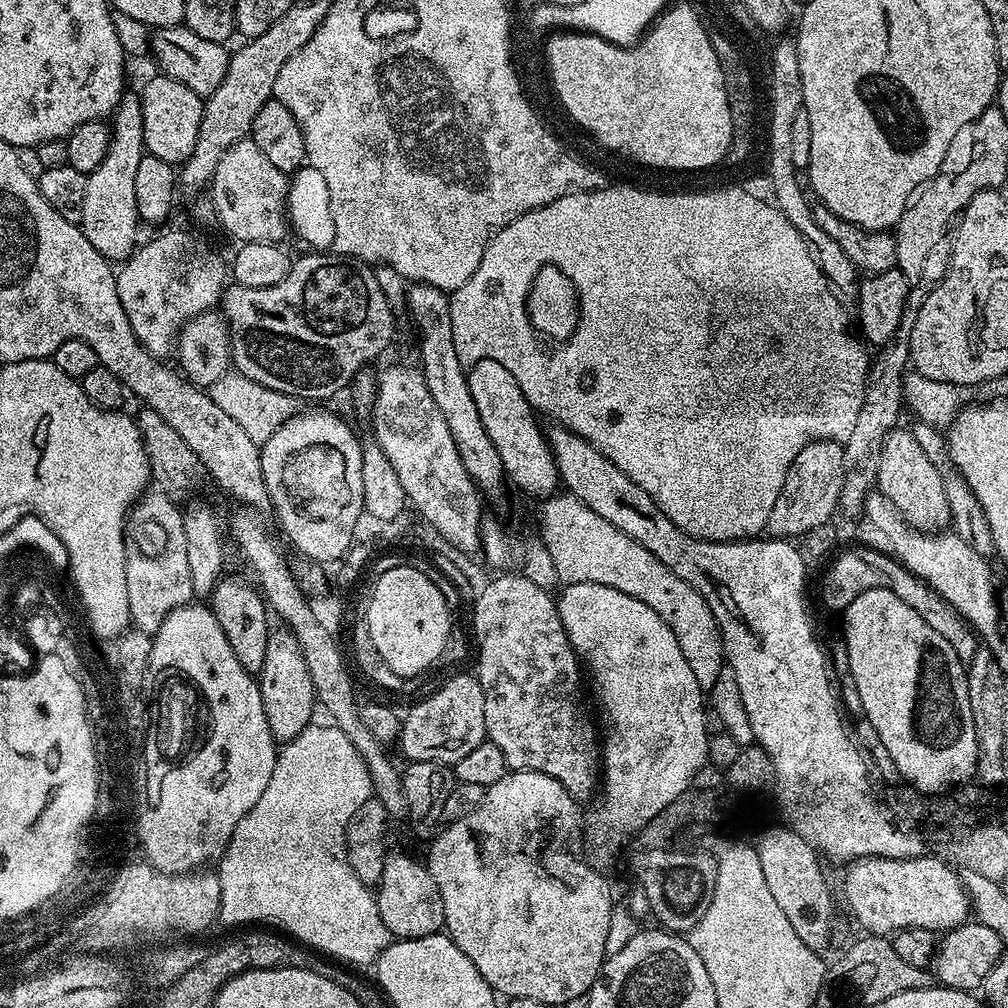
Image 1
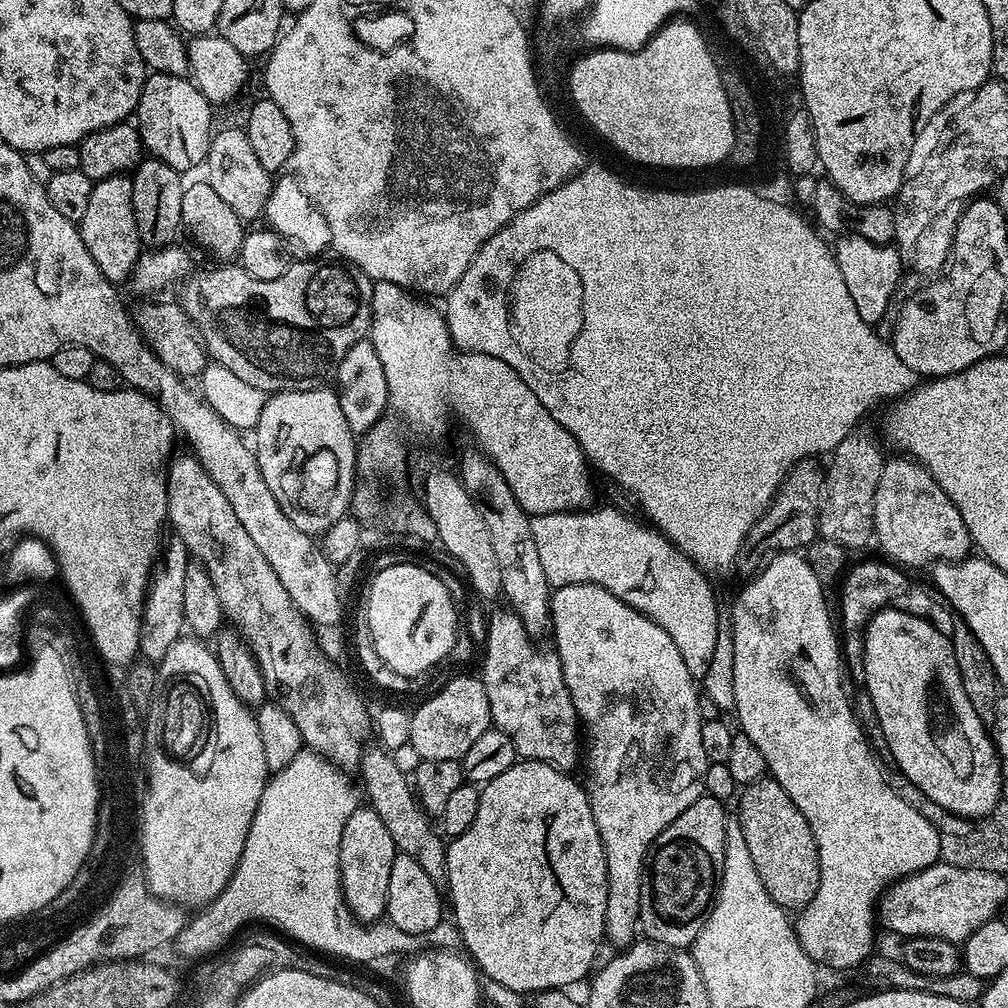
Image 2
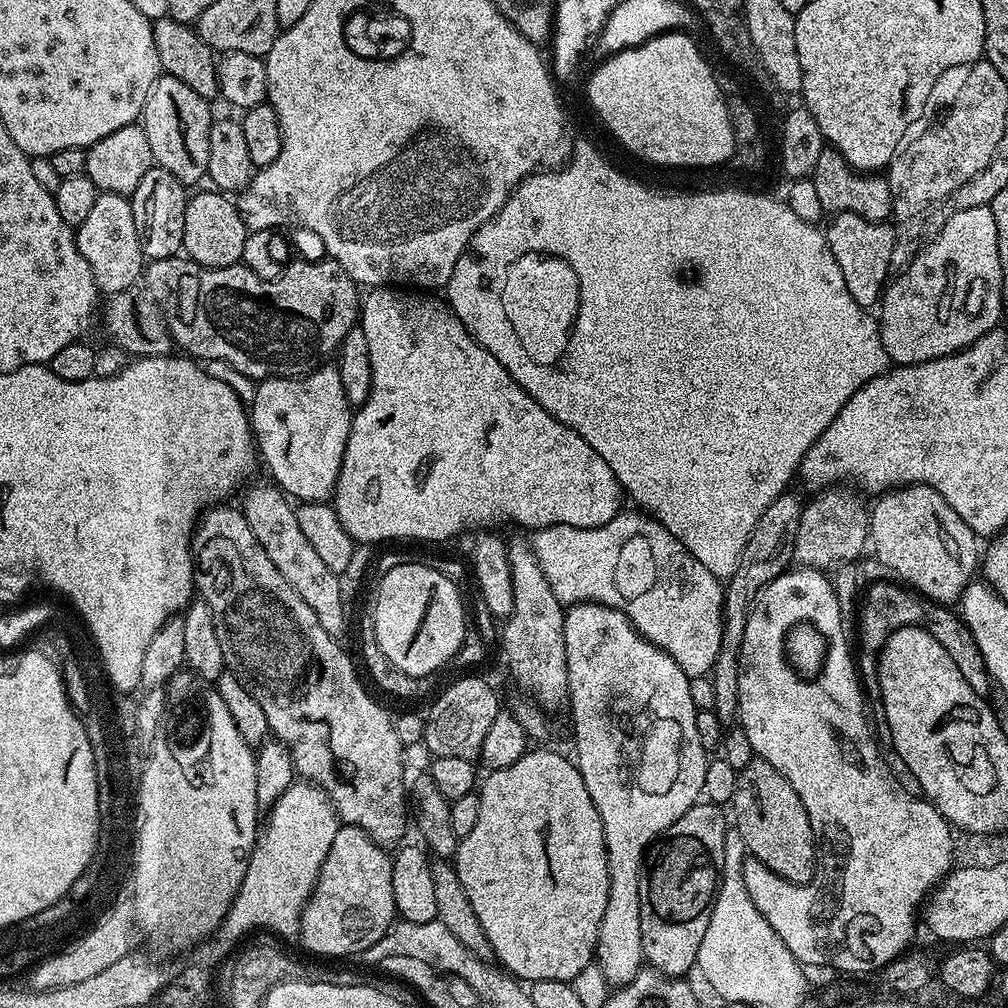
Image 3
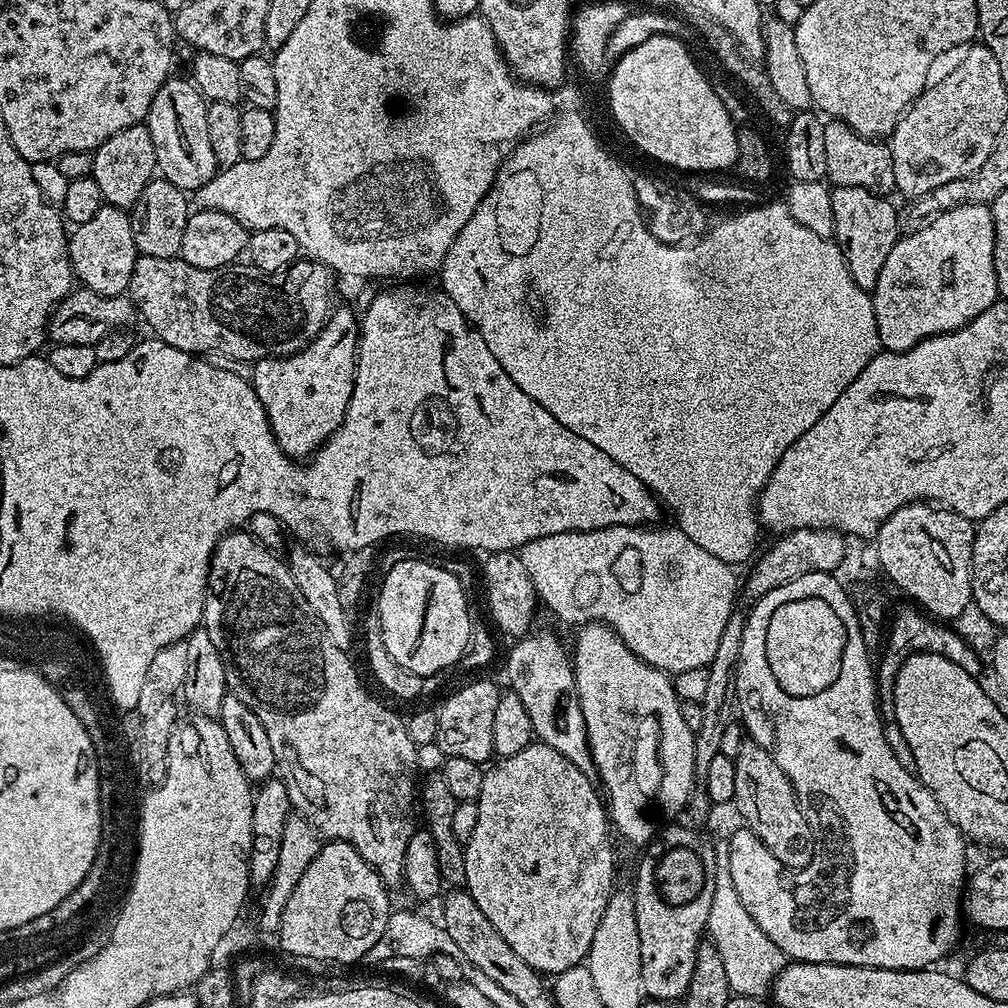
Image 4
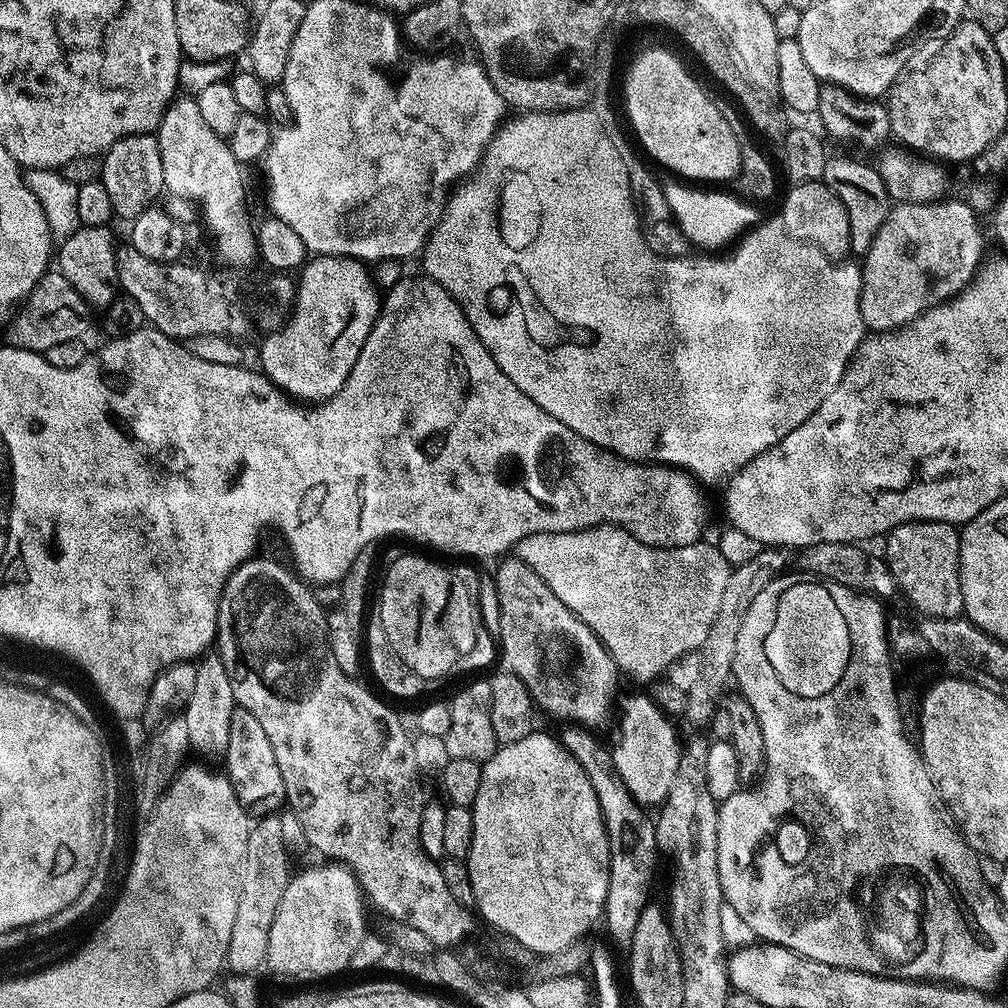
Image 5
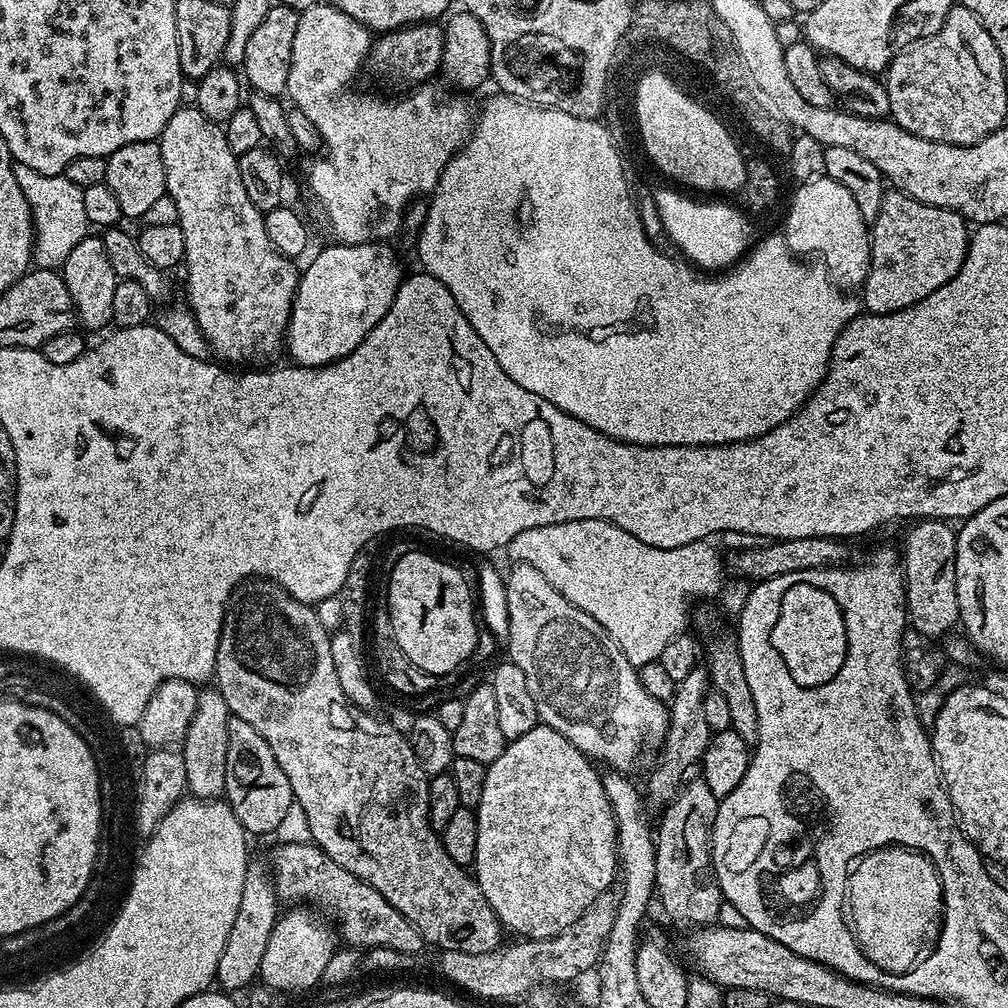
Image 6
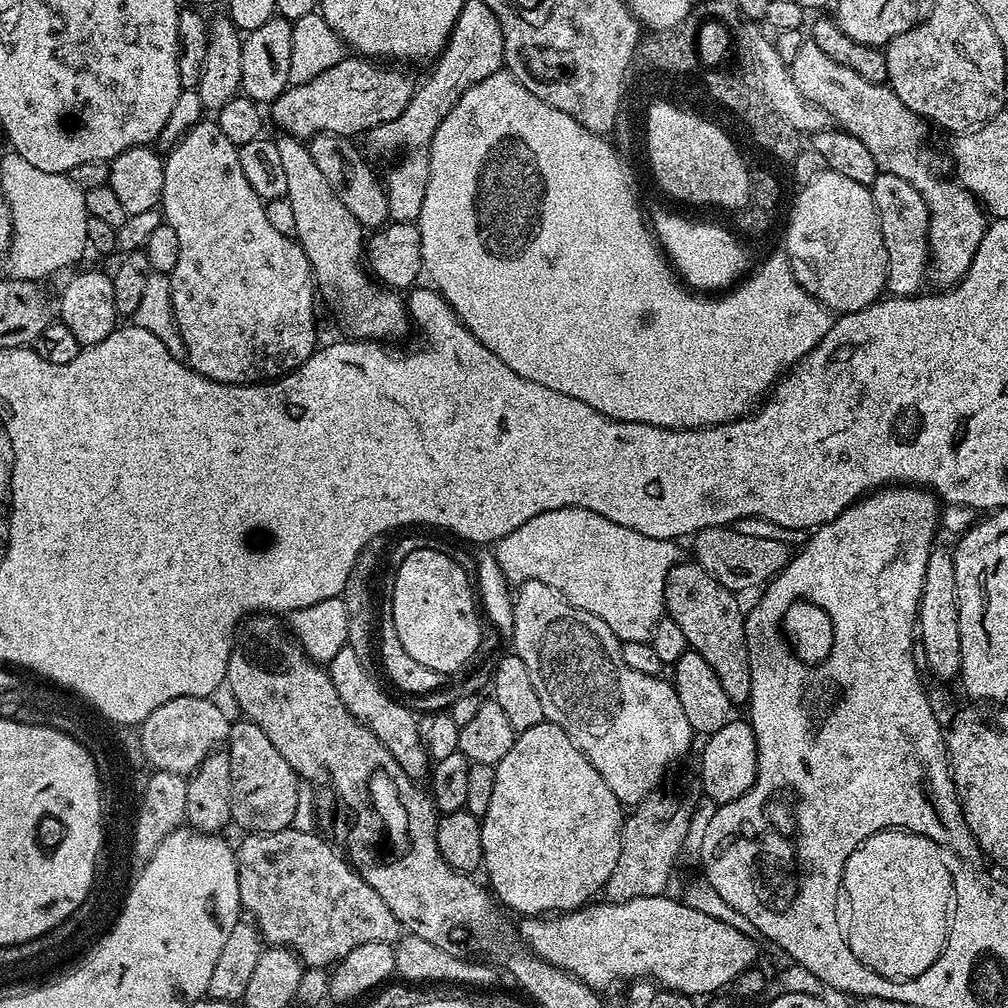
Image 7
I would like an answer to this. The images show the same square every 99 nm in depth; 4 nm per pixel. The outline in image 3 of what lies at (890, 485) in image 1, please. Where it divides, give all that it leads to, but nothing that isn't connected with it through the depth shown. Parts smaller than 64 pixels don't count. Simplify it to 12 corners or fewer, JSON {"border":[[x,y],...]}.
{"border":[[934,490],[870,508],[870,548],[897,581],[952,606],[982,560]]}

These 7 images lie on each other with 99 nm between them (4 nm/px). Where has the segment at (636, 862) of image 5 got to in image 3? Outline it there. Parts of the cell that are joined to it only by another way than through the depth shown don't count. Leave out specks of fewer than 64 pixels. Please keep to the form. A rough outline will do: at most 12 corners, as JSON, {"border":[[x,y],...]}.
{"border":[[527,539],[507,541],[500,644],[545,713],[569,707],[565,605]]}

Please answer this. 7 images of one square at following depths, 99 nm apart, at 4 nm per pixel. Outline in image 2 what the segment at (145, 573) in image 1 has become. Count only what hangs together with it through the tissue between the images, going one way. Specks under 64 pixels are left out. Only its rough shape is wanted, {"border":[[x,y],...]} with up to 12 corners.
{"border":[[167,541],[140,613],[139,655],[158,662],[185,635],[190,553]]}

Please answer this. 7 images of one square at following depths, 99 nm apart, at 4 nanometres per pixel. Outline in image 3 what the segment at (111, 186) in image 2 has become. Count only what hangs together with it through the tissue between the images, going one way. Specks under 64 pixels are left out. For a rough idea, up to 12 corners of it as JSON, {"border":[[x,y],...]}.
{"border":[[100,192],[76,245],[101,293],[146,267],[127,196]]}

